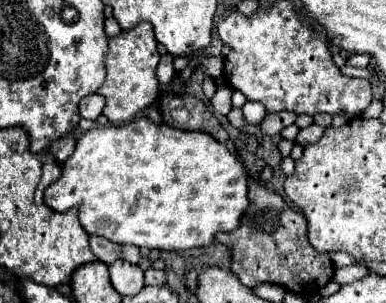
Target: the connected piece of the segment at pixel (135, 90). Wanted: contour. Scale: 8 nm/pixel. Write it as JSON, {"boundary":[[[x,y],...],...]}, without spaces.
{"boundary":[[[139,23],[129,31],[121,31],[119,35],[109,37],[109,51],[105,55],[107,77],[103,85],[97,89],[97,93],[107,99],[103,115],[113,125],[123,125],[131,121],[137,113],[141,113],[157,99],[159,95],[159,81],[155,77],[157,63],[159,63],[159,53],[151,23]]]}

